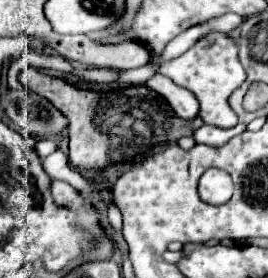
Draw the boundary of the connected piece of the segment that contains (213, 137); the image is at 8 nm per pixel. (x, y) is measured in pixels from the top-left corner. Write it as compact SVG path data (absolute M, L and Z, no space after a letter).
M237 124L235 128L229 128L229 130L223 130L223 128L217 128L217 126L201 126L195 130L193 138L197 144L207 144L207 146L223 146L229 138L237 136L245 132L245 124Z

